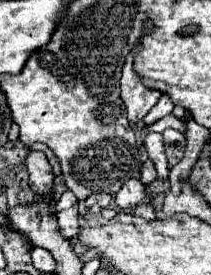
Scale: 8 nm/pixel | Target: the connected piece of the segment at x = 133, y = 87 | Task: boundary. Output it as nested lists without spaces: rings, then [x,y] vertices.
[[[135,46],[133,52],[127,56],[127,62],[123,66],[123,76],[121,76],[121,100],[125,104],[127,110],[127,118],[129,122],[139,122],[145,118],[145,114],[157,104],[157,100],[161,98],[161,92],[157,90],[149,90],[141,84],[141,78],[137,76],[137,72],[133,70],[133,56],[139,52],[139,48]]]

